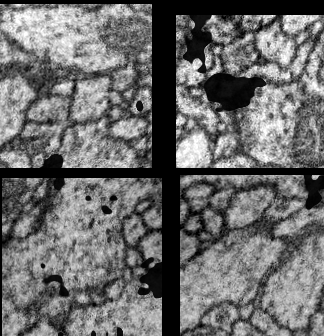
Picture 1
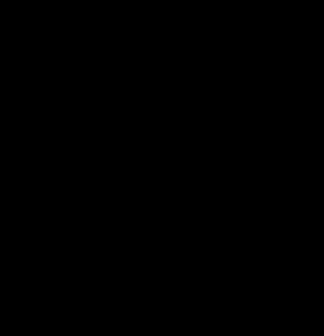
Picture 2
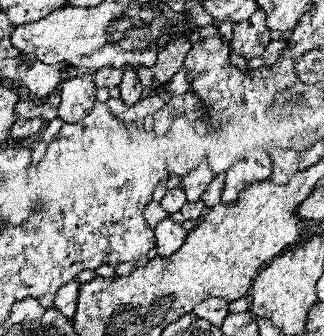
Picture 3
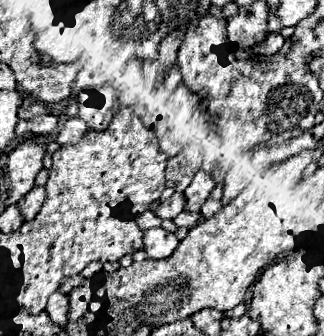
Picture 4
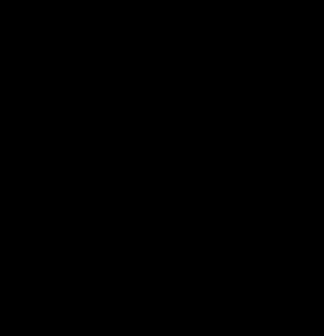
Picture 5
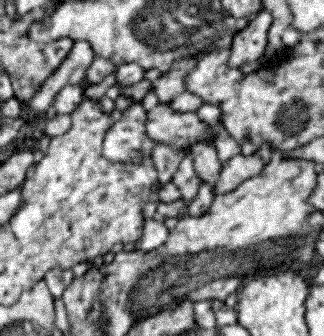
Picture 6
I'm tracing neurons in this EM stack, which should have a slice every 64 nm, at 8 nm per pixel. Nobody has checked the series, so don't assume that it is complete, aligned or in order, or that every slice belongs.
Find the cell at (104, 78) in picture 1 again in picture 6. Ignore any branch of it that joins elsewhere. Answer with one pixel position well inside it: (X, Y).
(66, 103)

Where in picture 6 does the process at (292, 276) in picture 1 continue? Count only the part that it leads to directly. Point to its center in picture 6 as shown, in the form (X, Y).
(272, 310)

